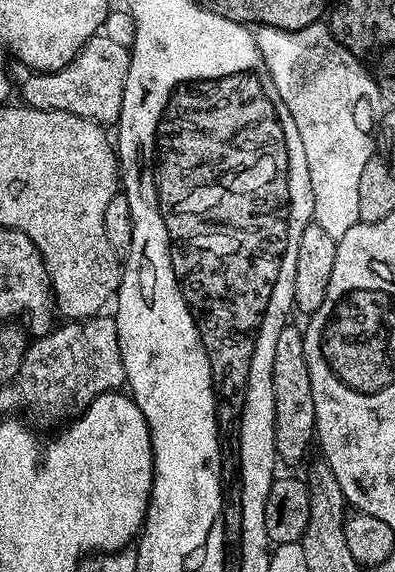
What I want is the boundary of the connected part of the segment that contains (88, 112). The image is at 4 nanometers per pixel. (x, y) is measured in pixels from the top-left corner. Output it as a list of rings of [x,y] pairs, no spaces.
[[[104,33],[96,34],[84,44],[80,49],[80,53],[76,53],[76,57],[71,63],[64,65],[64,69],[27,74],[27,79],[22,83],[21,102],[27,107],[35,107],[36,109],[76,113],[76,117],[84,117],[94,123],[103,125],[117,124],[120,117],[120,105],[124,105],[124,81],[128,81],[130,53],[130,47],[112,41]]]

